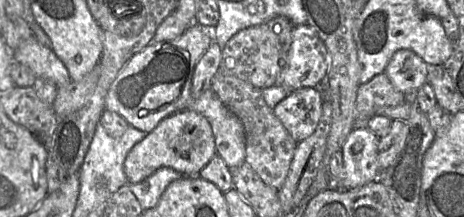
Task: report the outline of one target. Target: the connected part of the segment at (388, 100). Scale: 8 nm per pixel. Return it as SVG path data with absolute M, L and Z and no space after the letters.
M386 74L374 76L358 87L354 128L367 128L368 121L373 116L379 115L384 108L404 102L404 94L392 85Z

